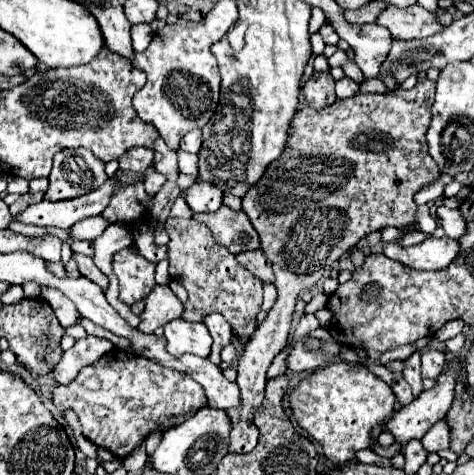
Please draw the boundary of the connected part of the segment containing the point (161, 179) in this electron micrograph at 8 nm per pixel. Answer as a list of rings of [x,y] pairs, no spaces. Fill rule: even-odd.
[[[152,164],[144,174],[146,174],[144,186],[146,186],[146,192],[148,192],[148,194],[156,194],[156,192],[166,184],[166,176],[160,174],[160,172],[154,168],[154,164]]]

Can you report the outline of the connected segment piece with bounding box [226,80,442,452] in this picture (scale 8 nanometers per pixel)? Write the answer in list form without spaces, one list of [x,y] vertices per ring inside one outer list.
[[[418,82],[412,90],[390,90],[384,94],[354,94],[346,100],[336,98],[328,110],[302,108],[290,126],[290,140],[284,154],[274,160],[262,180],[250,188],[242,200],[242,210],[248,214],[252,226],[256,228],[262,250],[274,266],[274,284],[278,288],[278,300],[268,312],[268,318],[260,322],[252,338],[246,342],[244,354],[238,360],[238,386],[242,390],[242,406],[226,410],[234,422],[230,432],[230,452],[250,452],[258,442],[258,428],[252,422],[254,412],[264,402],[266,372],[272,360],[288,346],[290,320],[296,300],[302,288],[314,286],[320,278],[328,278],[334,264],[352,246],[358,244],[362,236],[386,226],[410,228],[416,224],[416,202],[414,194],[436,182],[442,172],[428,154],[426,130],[430,124],[430,108],[434,104],[434,82]]]

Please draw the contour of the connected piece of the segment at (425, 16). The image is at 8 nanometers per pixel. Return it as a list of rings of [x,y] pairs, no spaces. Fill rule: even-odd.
[[[414,4],[410,8],[398,8],[398,6],[388,6],[376,20],[376,24],[386,26],[392,36],[402,38],[402,40],[412,40],[412,38],[428,38],[444,26],[436,18],[436,14],[424,10],[422,6]]]

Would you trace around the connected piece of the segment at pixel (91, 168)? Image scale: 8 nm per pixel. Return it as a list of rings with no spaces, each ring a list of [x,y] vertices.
[[[60,150],[54,156],[54,166],[48,176],[50,188],[46,190],[44,198],[52,202],[78,198],[80,194],[88,194],[88,190],[96,190],[104,178],[108,178],[104,164],[90,150]]]

